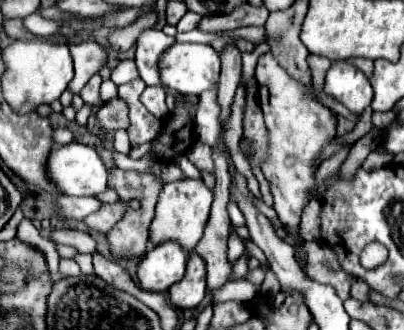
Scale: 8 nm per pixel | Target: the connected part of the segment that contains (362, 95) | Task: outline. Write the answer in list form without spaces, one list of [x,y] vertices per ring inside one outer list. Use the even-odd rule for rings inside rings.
[[[334,61],[326,75],[326,93],[360,115],[374,97],[370,79],[348,61]]]

